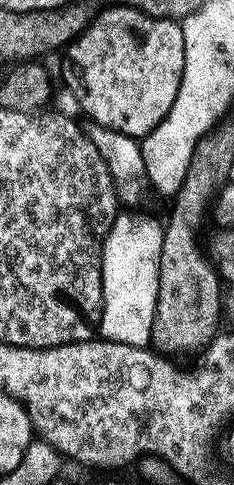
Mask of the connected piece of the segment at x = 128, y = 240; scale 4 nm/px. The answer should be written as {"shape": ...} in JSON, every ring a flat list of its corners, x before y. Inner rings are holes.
{"shape":[[117,213,104,241,102,256,104,310,98,330,103,339,139,347,149,345,158,300,158,264,163,239,164,226,154,219]]}

